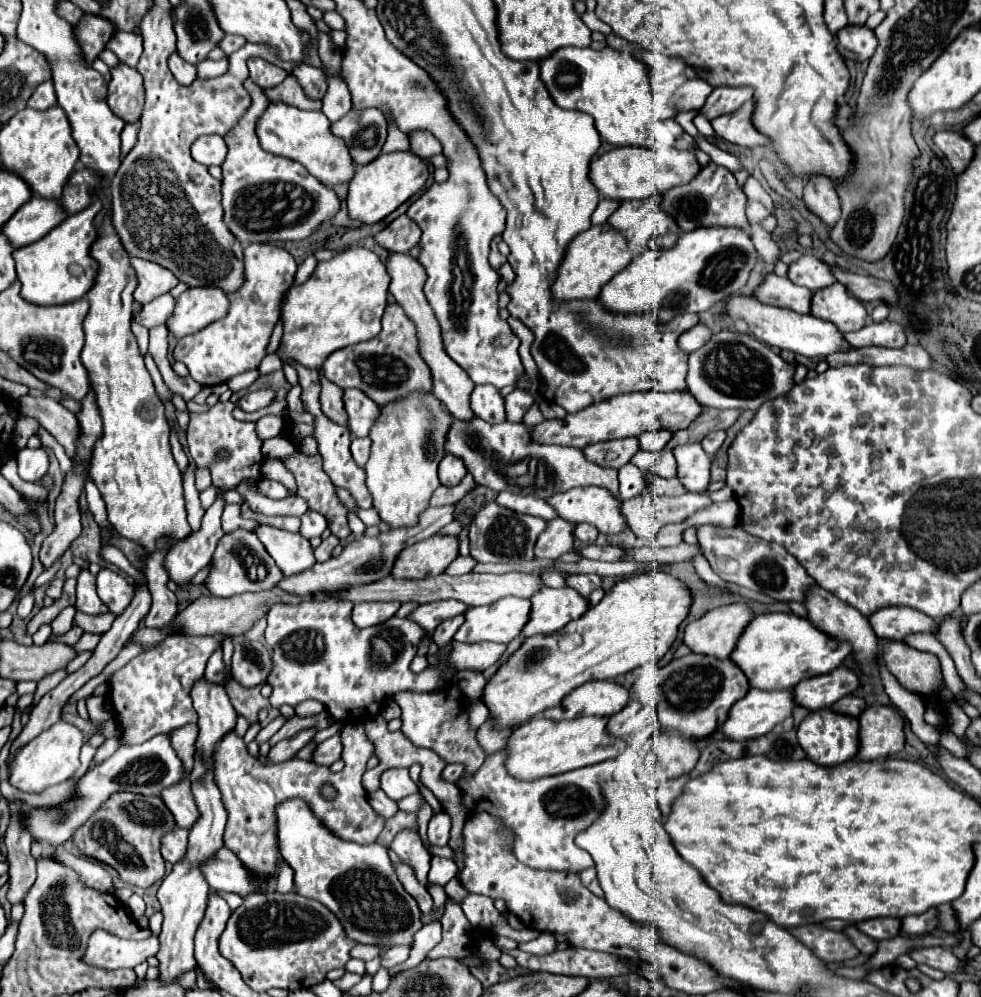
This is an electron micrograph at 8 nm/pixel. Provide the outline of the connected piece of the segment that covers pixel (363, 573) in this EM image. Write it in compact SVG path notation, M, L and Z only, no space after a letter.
M447 504L447 506L439 506L439 508L427 508L421 516L419 516L419 522L415 526L403 526L403 528L395 528L395 530L389 530L385 534L379 534L375 538L369 538L369 536L363 536L359 540L353 540L349 542L343 552L337 556L337 558L329 558L327 562L321 562L321 564L315 564L311 570L305 570L293 578L283 578L279 582L279 586L287 592L293 592L293 594L303 594L303 598L311 596L313 592L319 592L319 590L341 590L345 588L345 584L355 584L355 586L361 586L361 584L369 584L369 582L375 582L375 580L381 580L385 576L389 576L391 572L391 566L397 558L397 554L405 548L405 546L411 546L415 542L421 542L429 536L433 536L437 530L441 530L445 524L449 524L453 520L453 514L455 514L455 504Z

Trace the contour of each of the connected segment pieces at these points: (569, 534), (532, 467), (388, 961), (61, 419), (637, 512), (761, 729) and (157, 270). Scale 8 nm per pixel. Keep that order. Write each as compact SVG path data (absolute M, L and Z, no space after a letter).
M555 518L549 526L539 534L535 544L535 558L559 558L573 548L573 524L565 522L563 518Z
M481 418L473 422L453 422L449 438L445 444L447 452L457 458L463 458L475 482L487 486L495 492L507 490L513 494L531 494L537 498L551 498L553 494L567 492L577 486L601 486L607 488L615 498L619 498L618 472L615 469L602 468L587 460L583 450L565 448L565 446L547 446L527 438L525 424L487 424Z
M395 946L395 948L389 948L389 950L383 954L381 966L393 968L393 966L397 966L397 964L403 964L407 958L409 958L409 948L407 948L407 946Z
M21 396L19 412L35 418L41 428L51 432L57 442L65 448L69 458L77 458L77 442L81 436L81 426L75 414L71 414L67 408L63 408L53 398L33 398L33 396Z
M633 498L629 502L623 502L623 514L627 516L629 528L633 530L635 536L645 538L649 544L653 544L657 540L657 532L659 532L659 524L655 518L651 518L649 514L643 512L641 508L641 498Z
M751 688L745 698L731 706L721 732L733 742L753 740L769 734L775 724L791 716L791 710L793 696L789 690L765 692Z
M131 258L131 264L137 270L137 278L139 278L139 286L133 294L135 302L147 304L147 302L155 300L157 296L169 292L171 288L175 288L179 284L179 278L175 278L171 274L171 270L155 264L155 262Z

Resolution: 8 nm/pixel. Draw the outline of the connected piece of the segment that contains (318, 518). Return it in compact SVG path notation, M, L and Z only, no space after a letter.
M307 510L307 512L301 516L301 532L299 532L299 534L301 534L303 538L321 536L325 528L327 528L327 522L325 522L325 518L323 518L319 512Z

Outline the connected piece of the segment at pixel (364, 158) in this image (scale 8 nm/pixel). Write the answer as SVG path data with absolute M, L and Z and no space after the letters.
M379 108L351 110L333 122L333 134L341 136L357 166L363 166L381 154L387 138L387 120Z

